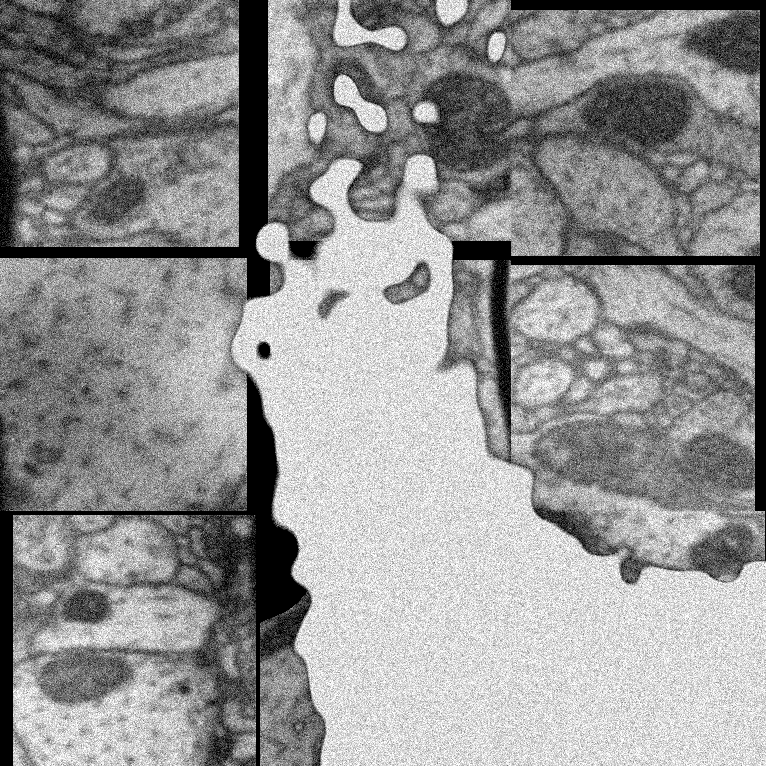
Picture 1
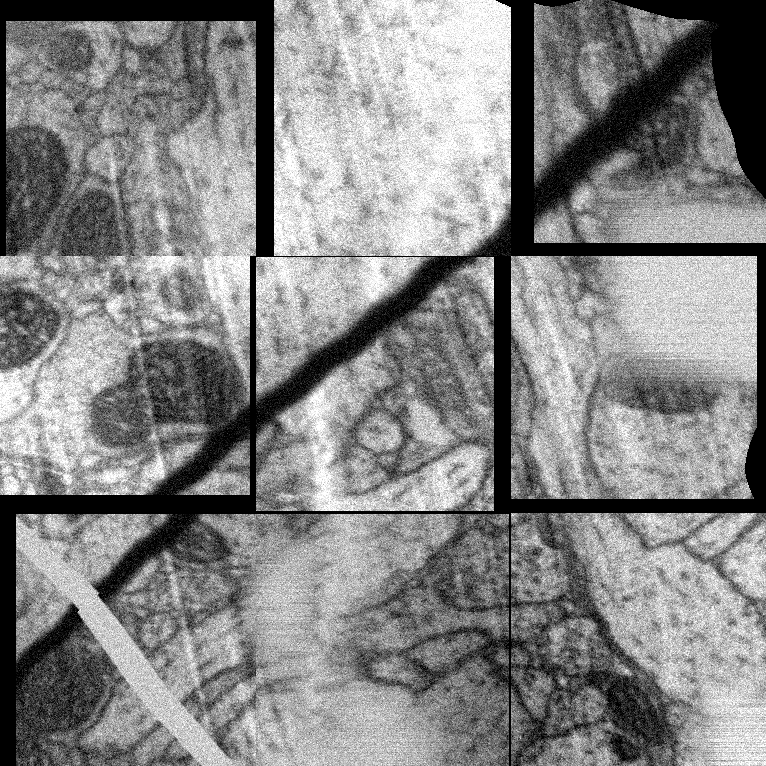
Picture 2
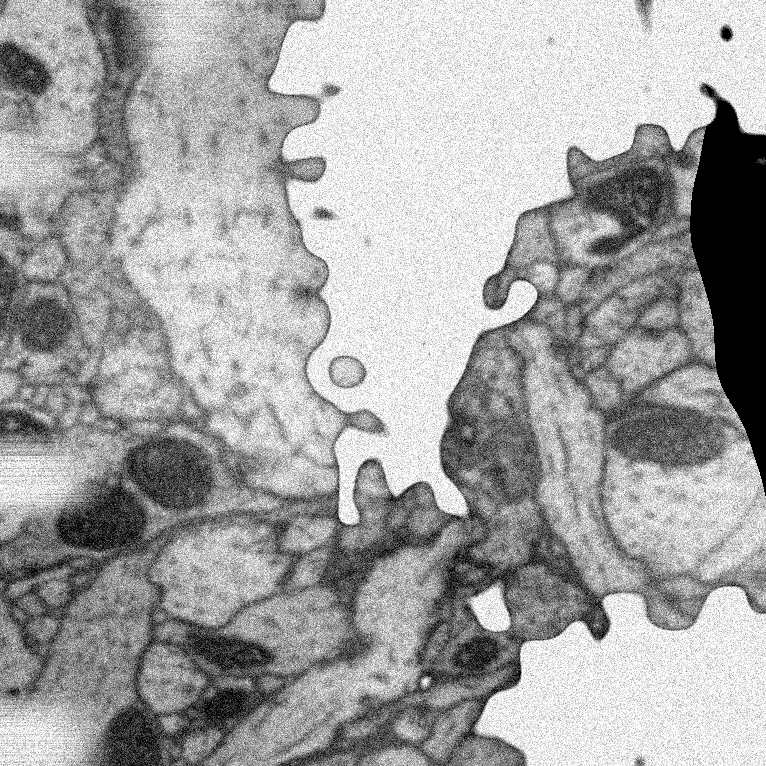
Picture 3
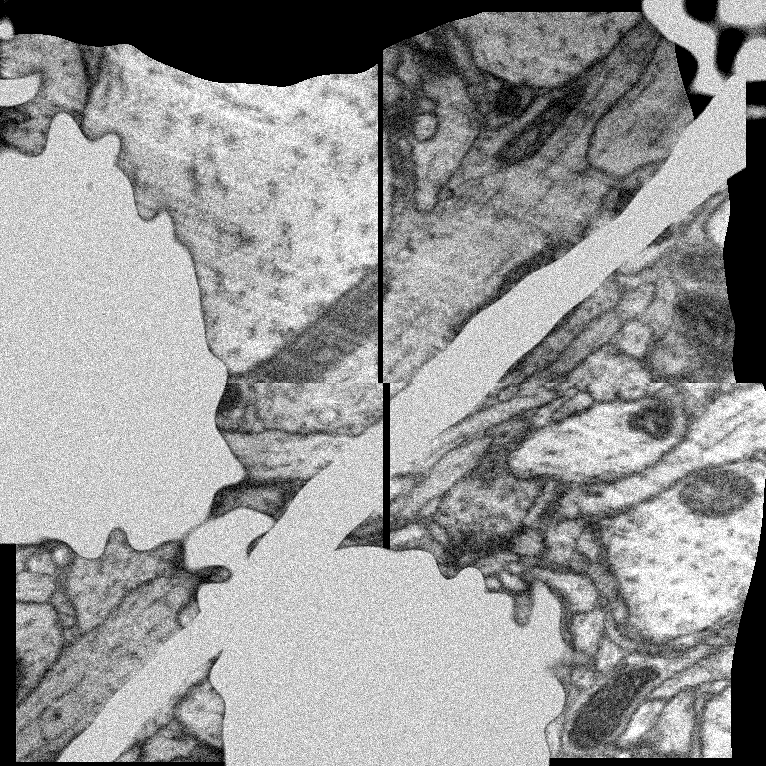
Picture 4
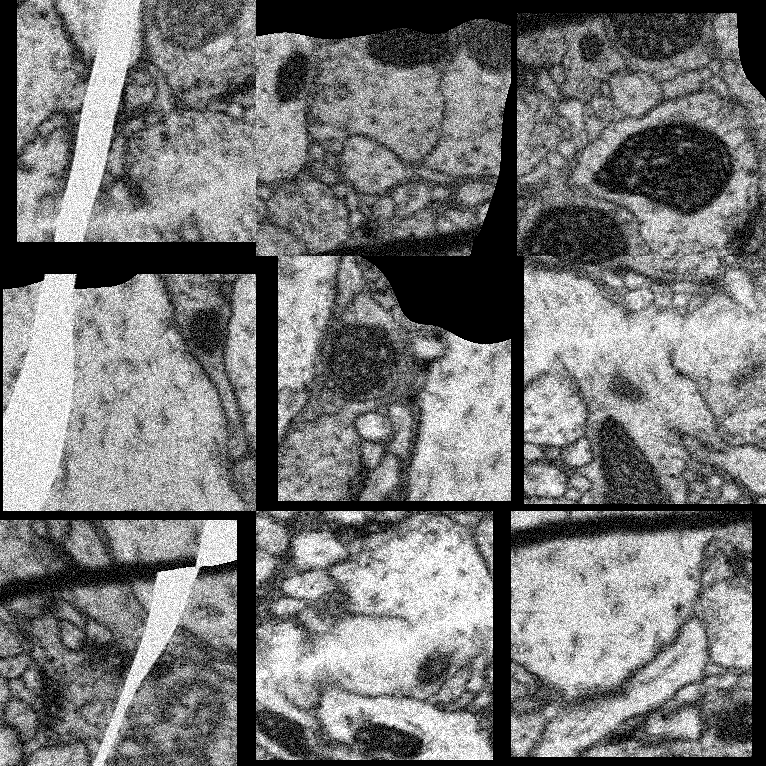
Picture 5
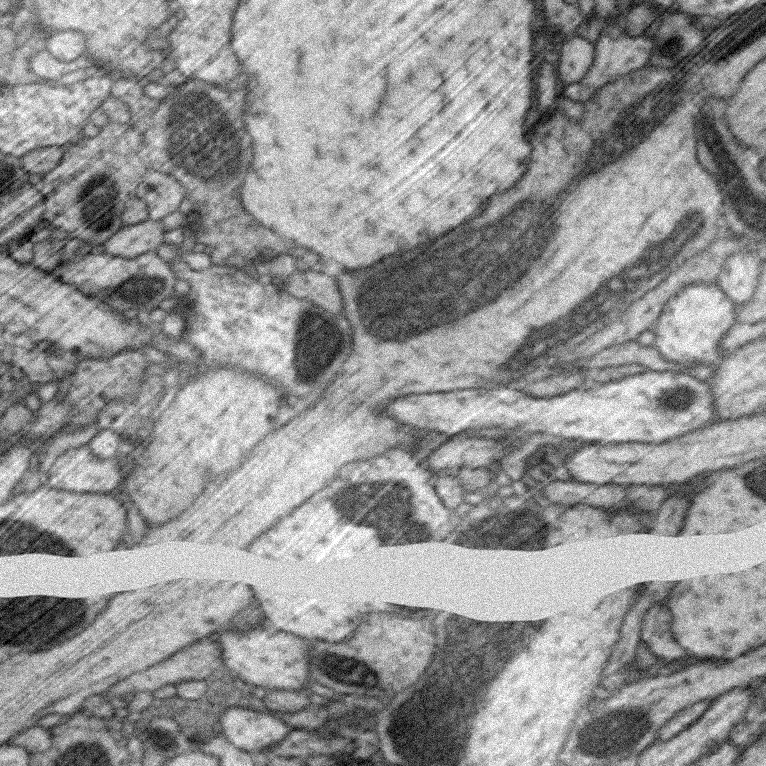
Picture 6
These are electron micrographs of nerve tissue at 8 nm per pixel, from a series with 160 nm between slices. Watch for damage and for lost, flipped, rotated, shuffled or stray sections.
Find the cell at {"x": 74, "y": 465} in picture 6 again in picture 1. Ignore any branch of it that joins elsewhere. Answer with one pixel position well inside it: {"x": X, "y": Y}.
{"x": 713, "y": 196}

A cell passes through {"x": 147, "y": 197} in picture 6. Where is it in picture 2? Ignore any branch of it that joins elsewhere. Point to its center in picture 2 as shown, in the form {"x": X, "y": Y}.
{"x": 108, "y": 157}

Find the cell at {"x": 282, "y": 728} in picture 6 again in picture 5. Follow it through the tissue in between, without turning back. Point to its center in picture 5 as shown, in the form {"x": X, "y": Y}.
{"x": 546, "y": 480}

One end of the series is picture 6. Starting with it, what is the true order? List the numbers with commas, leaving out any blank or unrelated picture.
6, 4, 1, 5, 3, 2

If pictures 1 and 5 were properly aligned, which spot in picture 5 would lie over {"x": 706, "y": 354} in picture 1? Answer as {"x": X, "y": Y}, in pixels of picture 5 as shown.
{"x": 685, "y": 464}

